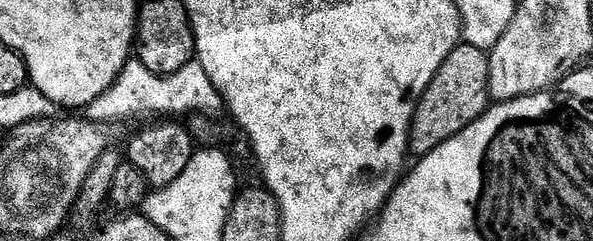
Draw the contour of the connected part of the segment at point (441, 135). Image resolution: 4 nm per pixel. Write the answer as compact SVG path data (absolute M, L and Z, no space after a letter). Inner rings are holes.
M461 43L450 53L438 69L438 74L423 93L421 121L423 117L423 141L427 147L434 144L433 135L440 140L453 137L486 113L491 105L488 81L491 78L490 56L486 50Z

